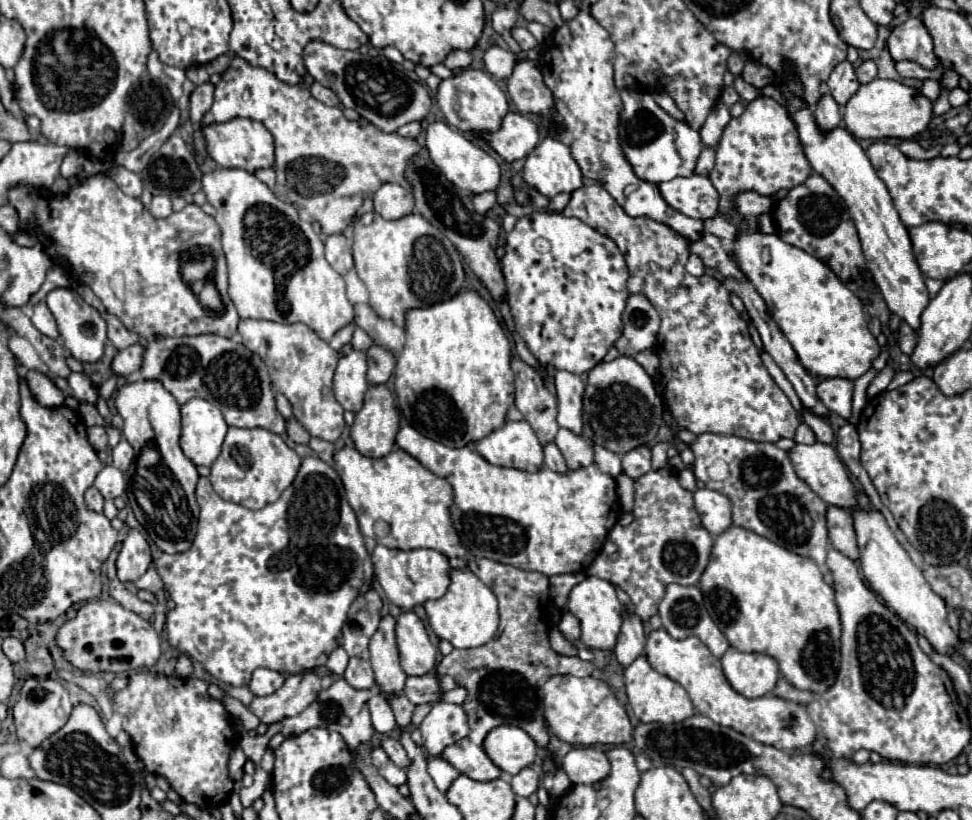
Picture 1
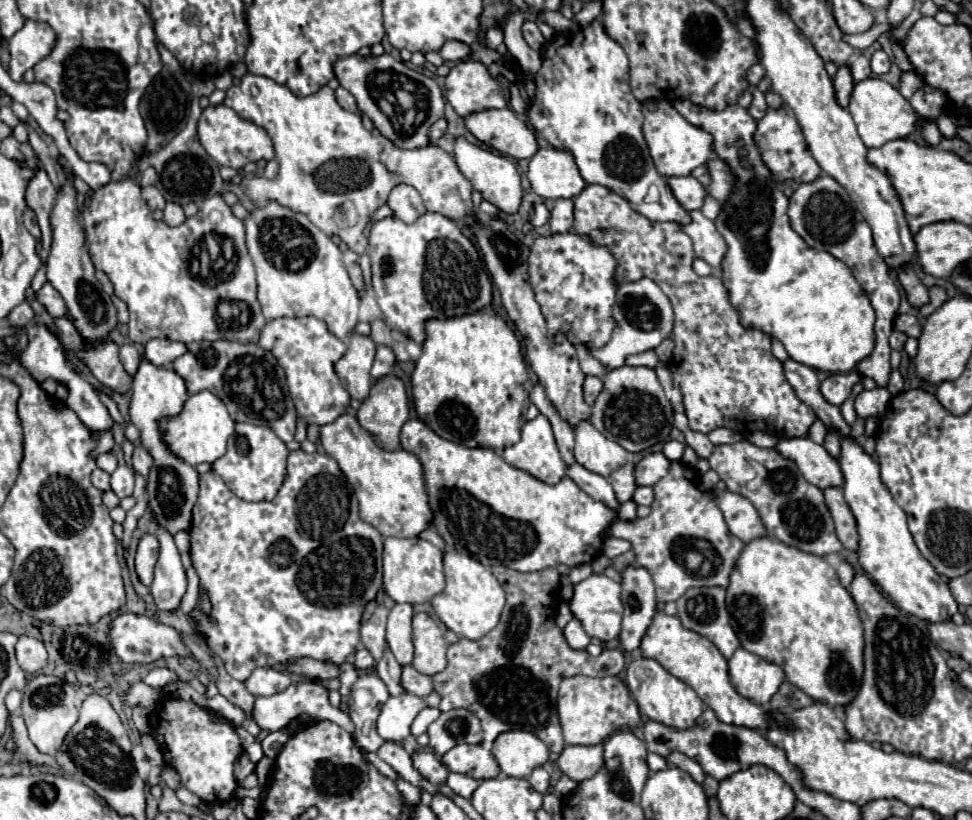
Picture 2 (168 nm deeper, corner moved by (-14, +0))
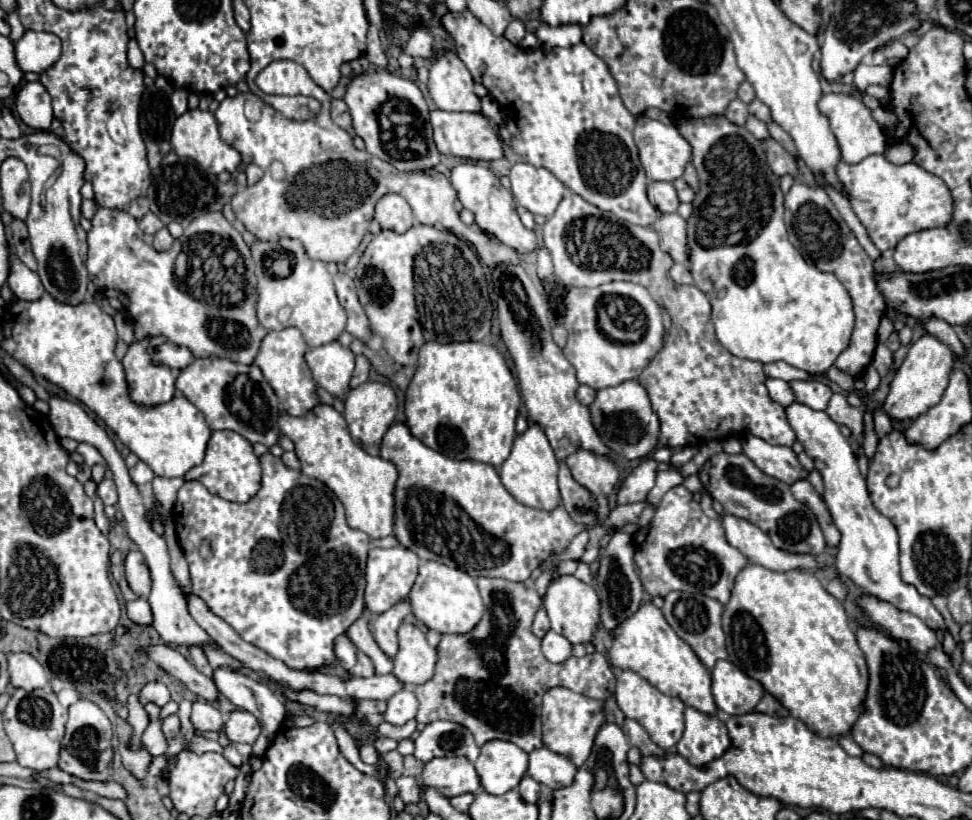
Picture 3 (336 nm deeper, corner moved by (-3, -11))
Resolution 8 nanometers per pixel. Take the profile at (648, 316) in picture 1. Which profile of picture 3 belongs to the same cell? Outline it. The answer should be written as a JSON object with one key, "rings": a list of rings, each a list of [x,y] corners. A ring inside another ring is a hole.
{"rings":[[[611,280],[605,284],[592,286],[592,288],[584,288],[587,286],[565,286],[565,304],[567,304],[567,312],[565,312],[565,322],[563,326],[567,328],[567,360],[573,364],[573,368],[577,370],[577,380],[581,384],[587,384],[595,390],[607,388],[607,386],[617,386],[625,380],[633,380],[639,378],[639,374],[643,372],[643,368],[649,364],[649,360],[661,350],[663,346],[663,316],[661,316],[661,308],[657,306],[657,302],[649,296],[649,292],[643,286],[637,286],[629,280]],[[603,296],[625,296],[631,298],[635,304],[639,304],[639,308],[643,308],[645,314],[645,334],[639,342],[633,344],[623,344],[623,342],[615,342],[611,340],[599,326],[597,320],[597,308]]]}

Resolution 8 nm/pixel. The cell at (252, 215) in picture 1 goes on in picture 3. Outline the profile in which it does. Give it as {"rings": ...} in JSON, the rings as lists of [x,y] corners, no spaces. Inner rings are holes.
{"rings":[[[281,238],[277,242],[265,242],[265,240],[255,240],[251,246],[251,256],[255,262],[255,276],[257,276],[257,318],[263,328],[267,330],[283,330],[287,326],[295,326],[303,332],[305,342],[309,346],[323,346],[341,336],[345,330],[345,310],[341,308],[335,288],[333,288],[333,276],[327,272],[323,262],[309,260],[305,256],[305,248],[299,240],[293,238]]]}

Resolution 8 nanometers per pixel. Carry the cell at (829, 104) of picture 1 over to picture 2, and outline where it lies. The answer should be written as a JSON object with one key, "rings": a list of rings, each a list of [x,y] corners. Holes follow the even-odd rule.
{"rings":[[[840,65],[836,75],[834,75],[834,87],[836,87],[836,99],[842,107],[848,105],[848,97],[852,93],[852,85],[854,85],[854,79],[852,79],[852,71],[848,65]]]}

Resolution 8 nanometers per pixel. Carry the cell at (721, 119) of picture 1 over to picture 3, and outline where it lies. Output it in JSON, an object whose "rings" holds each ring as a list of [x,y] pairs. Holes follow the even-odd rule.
{"rings":[[[725,116],[683,118],[677,120],[677,128],[693,148],[693,166],[701,180],[701,192],[695,196],[693,214],[687,220],[691,248],[689,270],[695,286],[705,292],[713,306],[711,316],[719,342],[737,358],[763,364],[783,360],[809,374],[825,374],[849,346],[855,324],[851,296],[837,276],[807,264],[787,240],[783,192],[779,188],[779,176],[775,176],[767,164],[763,144]]]}

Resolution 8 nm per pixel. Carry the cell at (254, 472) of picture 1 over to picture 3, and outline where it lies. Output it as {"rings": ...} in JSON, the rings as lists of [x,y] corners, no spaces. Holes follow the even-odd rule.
{"rings":[[[219,430],[211,434],[203,464],[191,468],[185,474],[185,480],[197,480],[219,498],[243,504],[257,494],[257,488],[261,488],[261,460],[253,452],[249,440],[245,440],[241,434],[231,430]]]}

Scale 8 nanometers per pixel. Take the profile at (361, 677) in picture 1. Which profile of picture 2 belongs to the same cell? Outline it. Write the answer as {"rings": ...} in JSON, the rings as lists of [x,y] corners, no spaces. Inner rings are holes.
{"rings":[[[358,649],[358,651],[356,651],[356,661],[354,661],[354,665],[356,665],[356,669],[358,669],[360,673],[368,673],[368,671],[376,665],[376,661],[374,661],[372,655],[368,653],[368,649]]]}

